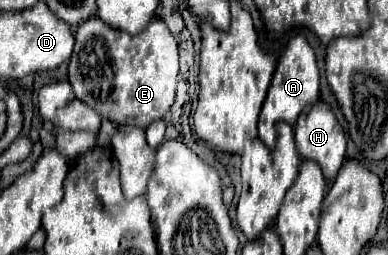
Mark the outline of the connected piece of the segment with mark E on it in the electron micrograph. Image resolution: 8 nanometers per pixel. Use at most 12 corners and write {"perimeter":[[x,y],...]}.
{"perimeter":[[165,20],[135,36],[77,24],[67,78],[117,126],[175,102],[179,50]]}

